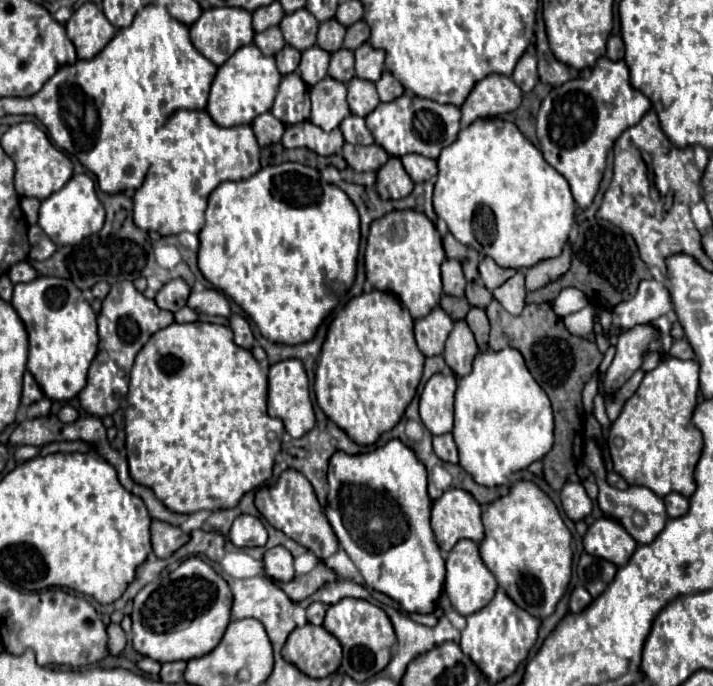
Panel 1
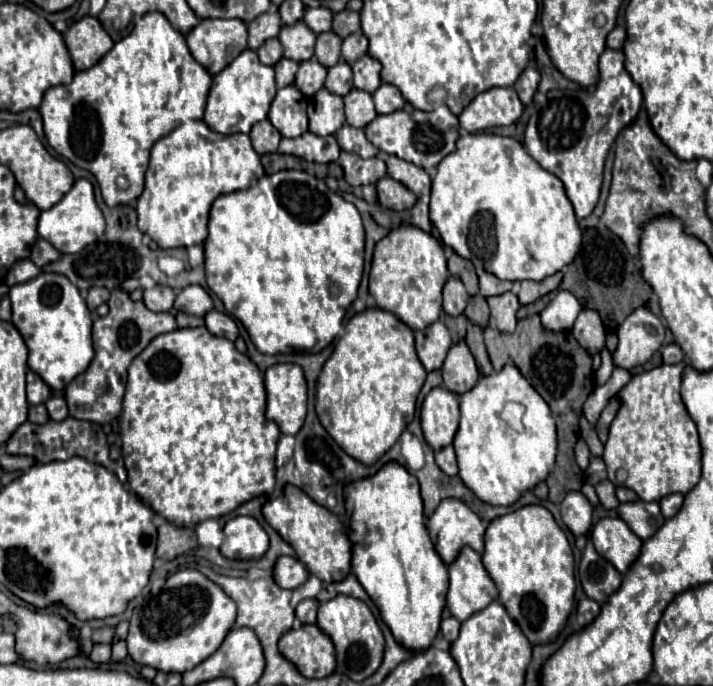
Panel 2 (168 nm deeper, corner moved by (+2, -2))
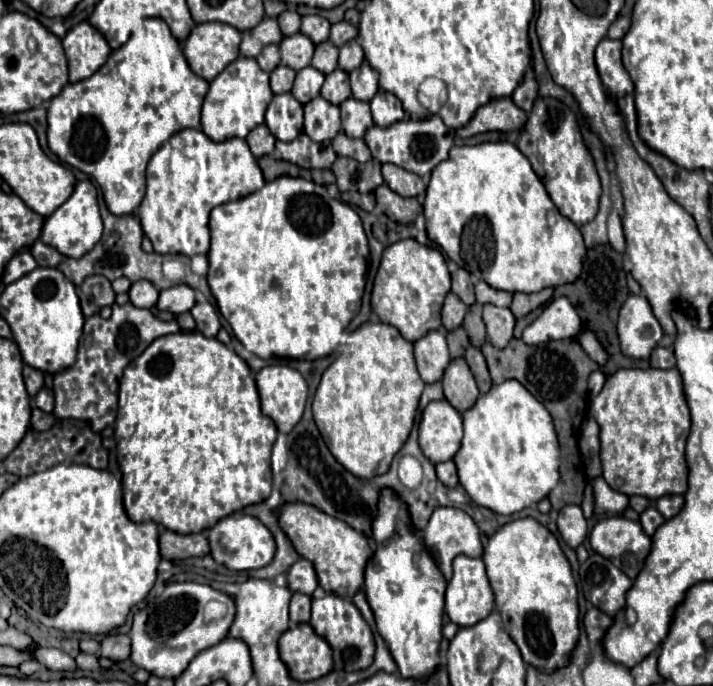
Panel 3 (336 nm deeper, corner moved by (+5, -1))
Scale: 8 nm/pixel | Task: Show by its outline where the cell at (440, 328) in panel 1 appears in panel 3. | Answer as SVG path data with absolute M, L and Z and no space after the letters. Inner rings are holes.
M444 329L430 331L426 337L416 341L414 355L416 355L418 373L424 379L424 383L438 383L444 375L444 369L450 363Z

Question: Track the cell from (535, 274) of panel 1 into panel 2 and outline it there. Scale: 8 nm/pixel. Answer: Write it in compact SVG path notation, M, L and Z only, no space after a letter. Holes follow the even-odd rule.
M557 272L557 274L553 274L553 276L547 276L547 278L539 280L539 282L537 282L537 280L523 280L523 282L521 282L521 290L519 290L519 302L521 302L521 304L531 304L531 302L535 302L537 298L541 298L541 296L545 296L547 292L555 290L555 288L559 286L561 278L563 278L563 272Z

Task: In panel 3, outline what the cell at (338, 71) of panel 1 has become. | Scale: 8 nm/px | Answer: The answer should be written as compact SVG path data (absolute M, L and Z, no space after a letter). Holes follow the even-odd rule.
M342 69L332 71L330 75L326 75L326 81L322 85L322 93L320 93L326 101L340 105L342 101L346 101L352 93L350 93L350 81L348 81L348 73Z

